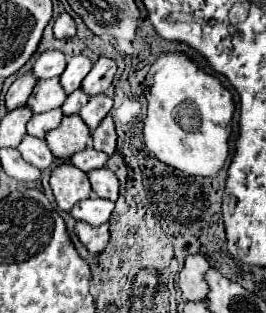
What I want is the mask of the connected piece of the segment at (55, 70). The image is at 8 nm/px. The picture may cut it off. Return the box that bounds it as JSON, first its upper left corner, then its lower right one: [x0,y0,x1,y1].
[33,50,67,80]

